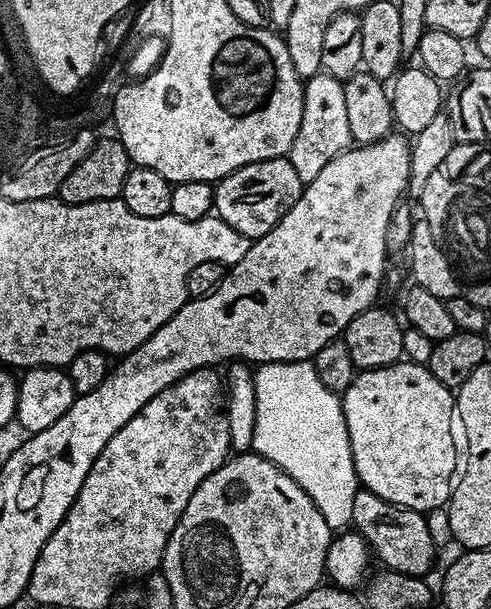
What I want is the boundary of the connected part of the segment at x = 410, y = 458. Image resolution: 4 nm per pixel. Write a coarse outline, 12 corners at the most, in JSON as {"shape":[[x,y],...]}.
{"shape":[[425,364],[341,393],[363,489],[430,514],[460,468],[456,396]]}

